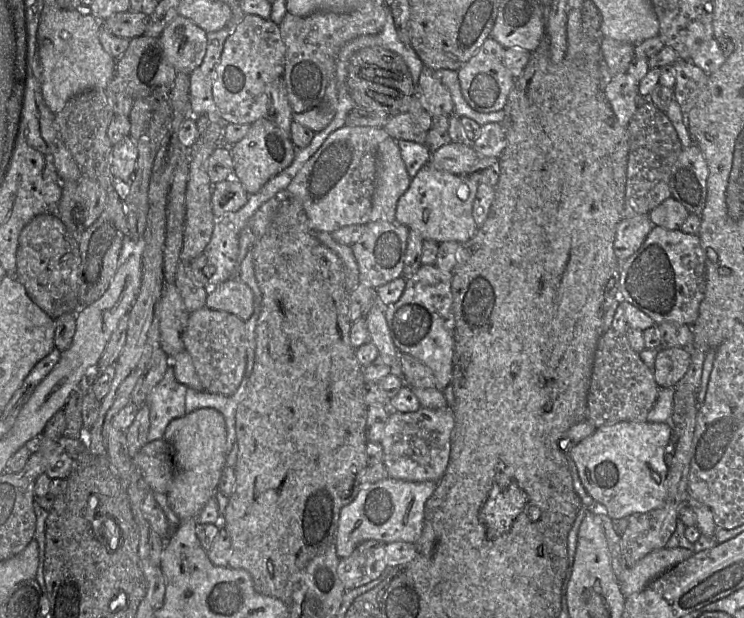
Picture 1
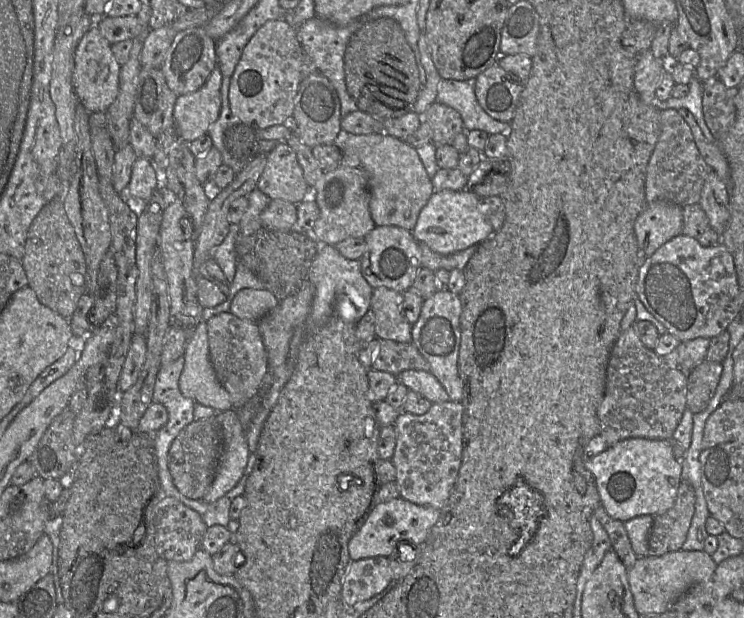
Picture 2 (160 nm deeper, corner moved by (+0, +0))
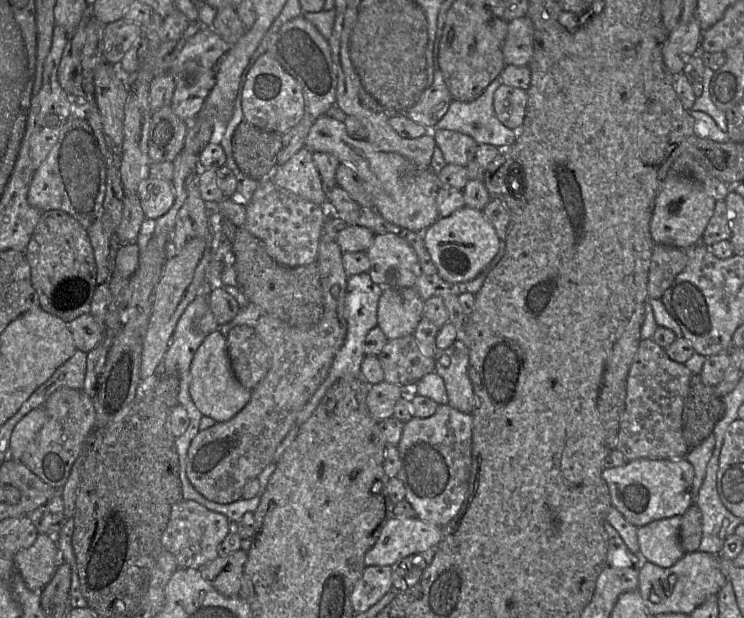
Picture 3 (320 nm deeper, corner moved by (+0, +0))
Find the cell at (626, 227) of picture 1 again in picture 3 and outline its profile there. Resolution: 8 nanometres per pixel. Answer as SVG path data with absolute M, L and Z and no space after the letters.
M670 168L657 194L650 222L650 233L655 244L687 249L701 243L707 224L713 215L716 200L697 180Z

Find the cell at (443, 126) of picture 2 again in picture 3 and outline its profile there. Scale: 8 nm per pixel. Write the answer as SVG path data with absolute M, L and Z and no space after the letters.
M433 129L429 132L442 152L446 164L466 167L475 159L478 144L470 136L445 129Z

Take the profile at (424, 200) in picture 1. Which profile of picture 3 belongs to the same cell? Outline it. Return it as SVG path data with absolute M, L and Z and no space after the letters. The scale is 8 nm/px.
M464 206L452 215L438 218L423 232L423 240L440 277L449 283L465 283L490 267L500 250L500 240L479 210Z

